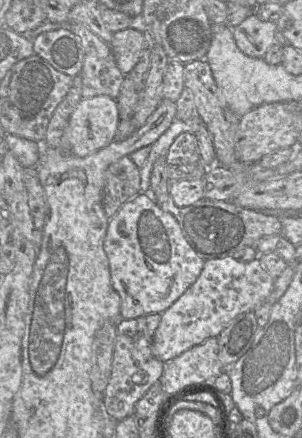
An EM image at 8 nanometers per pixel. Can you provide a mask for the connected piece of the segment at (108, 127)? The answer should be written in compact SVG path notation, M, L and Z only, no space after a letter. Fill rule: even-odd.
M108 96L82 99L69 119L69 151L87 157L106 147L114 141L119 121L116 99Z

